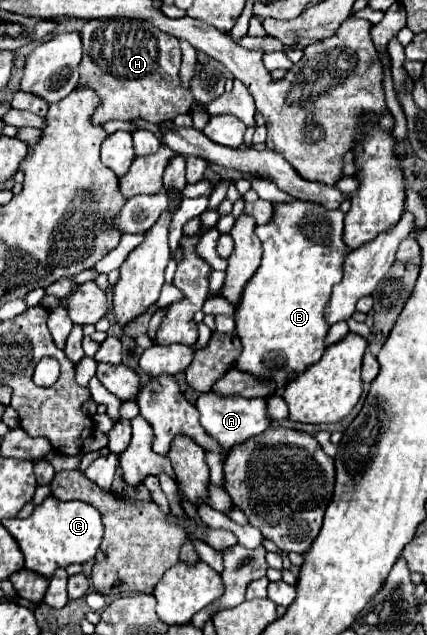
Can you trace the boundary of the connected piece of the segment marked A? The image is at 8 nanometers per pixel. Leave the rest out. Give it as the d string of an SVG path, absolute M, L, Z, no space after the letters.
M202 394L196 402L196 408L200 412L200 424L204 426L204 430L218 440L222 452L228 452L228 448L232 448L238 442L248 440L250 436L256 436L260 432L264 432L274 420L268 418L268 406L264 398L224 398L218 394Z

